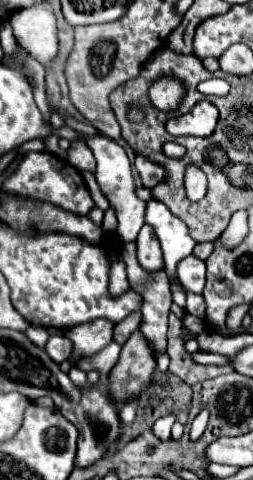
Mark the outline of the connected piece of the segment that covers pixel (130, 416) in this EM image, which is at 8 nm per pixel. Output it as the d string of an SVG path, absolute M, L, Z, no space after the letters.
M134 399L134 401L126 403L126 405L122 405L122 409L120 409L122 423L130 423L130 421L134 421L134 417L136 417L136 407L138 407L138 399Z

